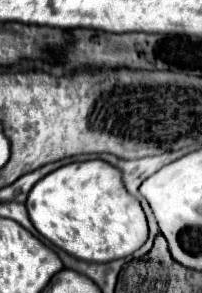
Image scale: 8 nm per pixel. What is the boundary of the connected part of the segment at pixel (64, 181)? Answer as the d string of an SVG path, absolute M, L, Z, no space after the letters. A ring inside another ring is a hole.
M85 160L85 162L71 162L55 172L41 178L29 198L27 198L27 210L33 226L39 230L39 234L47 240L51 240L55 246L63 248L67 254L85 260L85 262L111 262L117 258L125 258L139 250L149 234L145 212L127 190L125 184L121 184L121 170L115 166L109 166L105 160Z

